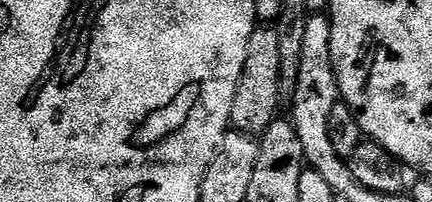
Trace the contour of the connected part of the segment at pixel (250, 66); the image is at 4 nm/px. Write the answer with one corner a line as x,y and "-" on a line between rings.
265,24
254,29
251,40
247,40
247,60
243,64
243,76
235,92
235,104
231,104
229,121
232,129
250,136
265,134
267,128
278,121
277,105
282,105
282,102
279,36
272,25

